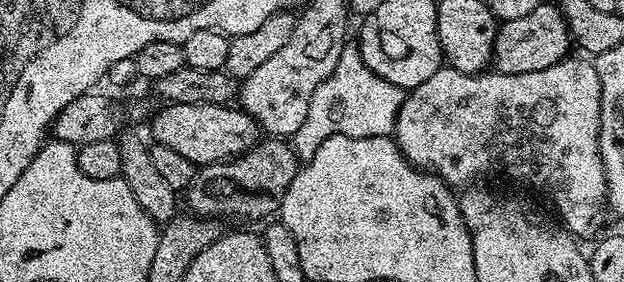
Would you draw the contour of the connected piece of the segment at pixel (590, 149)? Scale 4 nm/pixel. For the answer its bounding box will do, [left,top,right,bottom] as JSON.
[396,57,608,234]

